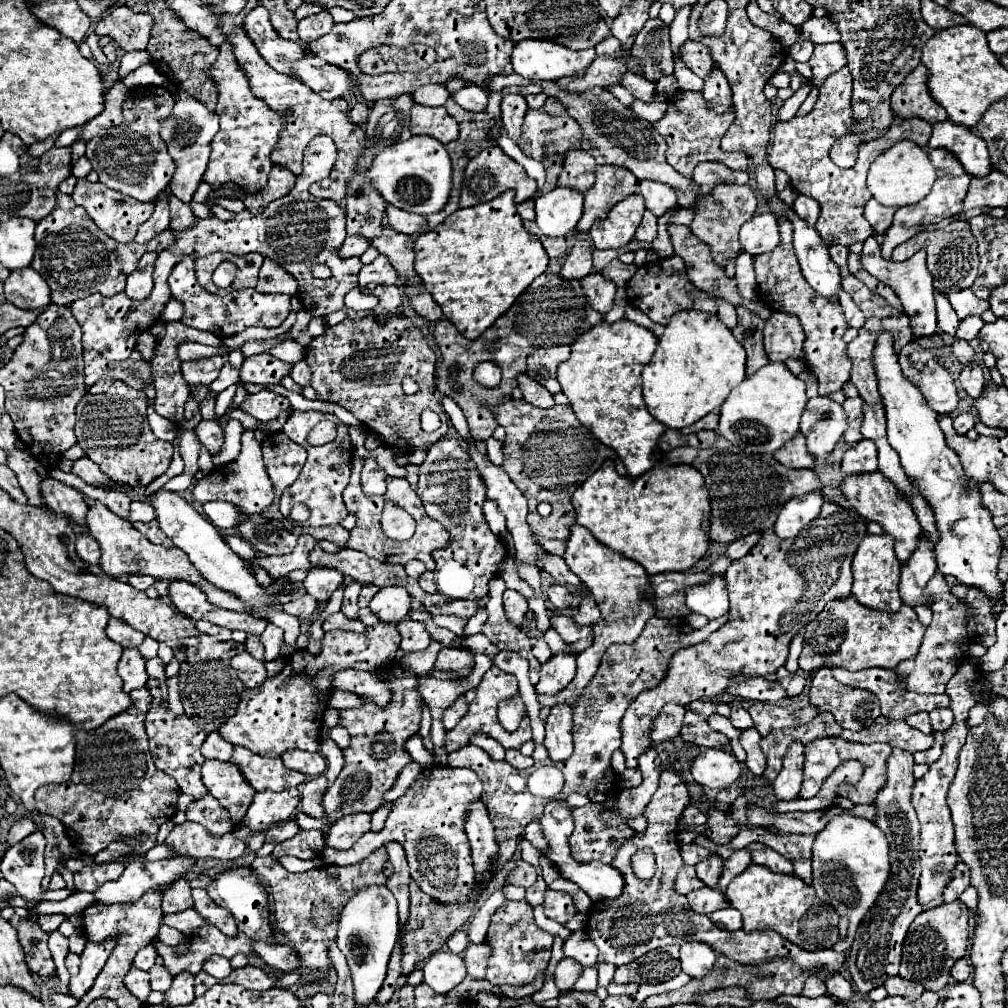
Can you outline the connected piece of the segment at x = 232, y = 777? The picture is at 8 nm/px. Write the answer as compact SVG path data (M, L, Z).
M205 761L203 785L231 813L235 825L239 825L255 795L255 789L245 783L239 767L221 761Z

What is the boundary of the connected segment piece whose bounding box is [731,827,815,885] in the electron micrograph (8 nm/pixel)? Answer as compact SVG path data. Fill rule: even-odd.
M745 827L745 831L741 835L737 835L737 839L731 841L733 849L743 849L749 843L763 843L771 849L775 849L777 853L781 853L783 857L787 857L793 867L795 867L795 875L805 881L807 885L811 885L811 845L813 845L815 835L775 835L769 829L749 829Z

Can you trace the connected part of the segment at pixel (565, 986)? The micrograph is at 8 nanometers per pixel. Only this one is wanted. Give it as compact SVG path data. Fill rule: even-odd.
M561 959L561 963L555 969L555 985L559 991L569 991L579 975L583 973L583 967L575 959Z

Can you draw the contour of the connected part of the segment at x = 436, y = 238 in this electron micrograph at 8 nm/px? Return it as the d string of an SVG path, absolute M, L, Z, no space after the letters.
M505 191L505 193L501 193L499 197L495 197L493 201L489 201L489 203L479 203L479 205L475 205L475 207L457 209L453 215L449 215L449 217L447 217L441 225L437 225L433 231L419 235L417 241L415 241L415 245L413 245L413 247L415 247L415 273L421 277L425 289L433 295L435 303L443 309L443 315L445 315L445 317L461 331L461 335L467 337L467 339L477 339L483 331L487 331L487 329L497 321L497 317L501 317L501 315L515 303L517 295L521 295L539 275L545 273L547 263L549 263L549 257L547 257L547 253L545 253L541 241L539 241L535 235L531 235L531 233L523 227L523 221L521 221L521 217L519 217L519 213L517 213L517 207L515 207L513 197L515 197L513 191Z

